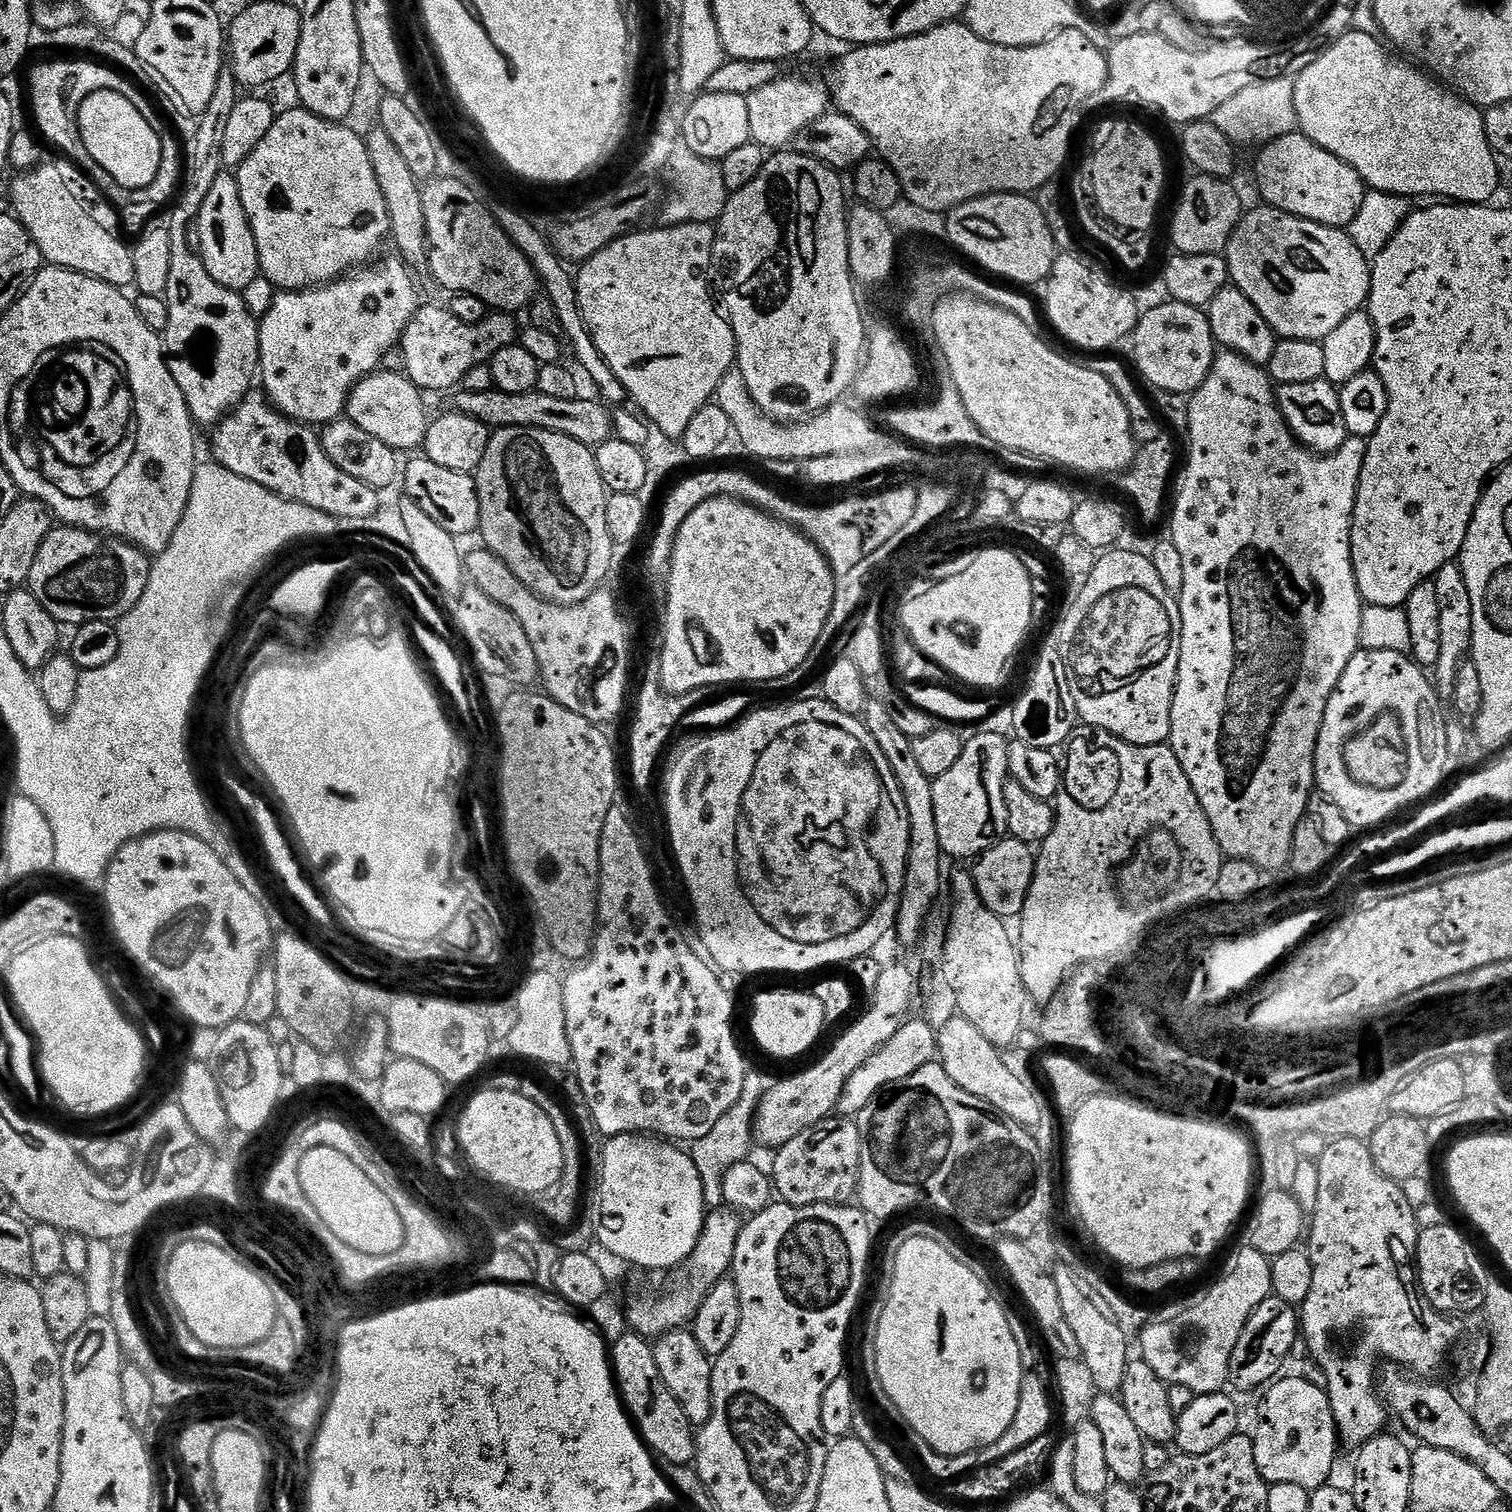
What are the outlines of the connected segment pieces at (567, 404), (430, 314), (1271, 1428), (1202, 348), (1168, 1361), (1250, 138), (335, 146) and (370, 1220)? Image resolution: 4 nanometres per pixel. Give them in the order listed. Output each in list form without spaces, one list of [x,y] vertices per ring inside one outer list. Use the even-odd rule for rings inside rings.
[[[495,387],[485,393],[468,392],[460,390],[455,393],[455,411],[470,414],[478,418],[488,428],[499,430],[502,428],[537,428],[550,430],[558,434],[566,434],[586,447],[595,449],[613,439],[612,418],[613,413],[599,399],[584,400],[585,398],[549,398],[548,395],[538,391],[510,394],[501,392]]]
[[[425,303],[406,326],[398,345],[399,352],[405,356],[408,379],[428,394],[451,393],[457,386],[463,385],[470,370],[479,364],[487,365],[498,350],[517,343],[516,319],[515,315],[493,311],[482,322],[471,324],[462,322],[462,318],[454,318],[443,303]]]
[[[1288,1376],[1285,1380],[1277,1379],[1263,1393],[1260,1421],[1252,1436],[1252,1445],[1254,1462],[1258,1462],[1258,1470],[1270,1486],[1289,1484],[1315,1490],[1331,1481],[1328,1479],[1336,1464],[1338,1433],[1328,1393],[1317,1384],[1311,1384],[1300,1376]]]
[[[1175,302],[1163,303],[1141,315],[1130,337],[1132,356],[1136,359],[1135,371],[1140,371],[1152,383],[1153,389],[1191,394],[1206,382],[1206,374],[1210,374],[1218,355],[1218,345],[1205,309]]]
[[[1241,1246],[1233,1254],[1228,1268],[1229,1272],[1217,1284],[1190,1297],[1180,1312],[1165,1320],[1153,1319],[1139,1333],[1139,1355],[1165,1384],[1187,1386],[1198,1396],[1225,1391],[1234,1346],[1238,1346],[1238,1338],[1242,1338],[1242,1330],[1254,1310],[1258,1310],[1258,1306],[1272,1295],[1272,1261],[1258,1254],[1258,1250]]]
[[[1290,76],[1270,78],[1270,82],[1254,82],[1254,86],[1246,86],[1234,98],[1222,102],[1218,110],[1214,110],[1211,122],[1230,138],[1237,146],[1256,144],[1263,146],[1271,140],[1282,138],[1286,134],[1297,131],[1296,107],[1294,106],[1295,79]]]
[[[303,106],[295,107],[289,112],[281,111],[277,115],[274,126],[270,126],[266,138],[258,142],[254,154],[250,154],[250,158],[246,158],[246,162],[242,162],[234,172],[238,182],[238,194],[242,194],[242,206],[246,206],[248,220],[252,223],[254,242],[258,246],[261,273],[272,283],[273,288],[285,292],[301,292],[304,288],[318,288],[321,284],[330,284],[348,275],[349,272],[375,261],[378,256],[376,251],[383,246],[384,240],[386,244],[392,231],[390,214],[386,210],[386,198],[382,198],[378,178],[374,178],[374,166],[370,166],[370,154],[365,137],[350,130],[344,122],[315,116]]]
[[[314,1149],[301,1160],[301,1186],[313,1204],[323,1227],[333,1232],[354,1250],[370,1255],[394,1254],[404,1244],[405,1234],[394,1204],[366,1174],[345,1155],[330,1149]]]

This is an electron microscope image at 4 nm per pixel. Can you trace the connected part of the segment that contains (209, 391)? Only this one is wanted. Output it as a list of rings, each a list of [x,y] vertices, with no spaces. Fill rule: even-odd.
[[[175,219],[176,228],[167,228],[172,243],[172,269],[166,293],[170,322],[162,333],[164,351],[174,361],[169,363],[168,369],[170,374],[174,374],[174,382],[178,382],[178,390],[182,390],[182,398],[186,398],[186,406],[192,411],[193,421],[197,425],[215,426],[253,391],[252,379],[257,379],[260,366],[260,325],[257,317],[250,314],[241,293],[232,292],[210,278],[210,270],[202,266],[200,253],[187,248],[186,226],[180,221]]]

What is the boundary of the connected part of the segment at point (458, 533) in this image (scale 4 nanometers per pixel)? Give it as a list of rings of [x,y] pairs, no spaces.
[[[426,458],[419,459],[412,460],[409,464],[407,461],[403,465],[403,495],[418,506],[422,506],[422,511],[428,517],[434,518],[434,522],[438,522],[438,526],[442,526],[442,530],[446,530],[450,535],[463,538],[471,532],[475,533],[480,527],[480,499],[475,475],[471,472],[446,470]]]

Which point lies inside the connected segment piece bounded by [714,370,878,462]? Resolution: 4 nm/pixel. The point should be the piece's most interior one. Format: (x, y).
(839, 429)

